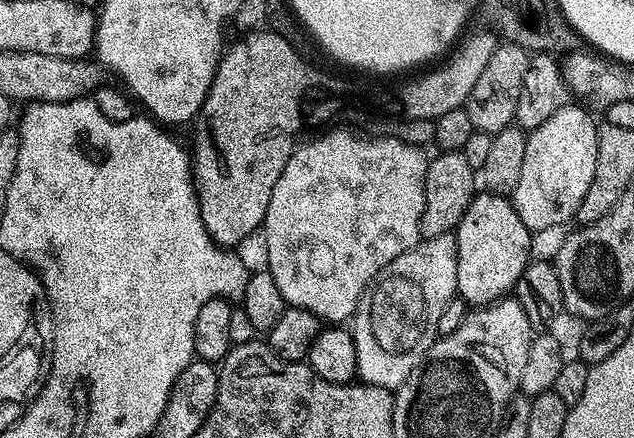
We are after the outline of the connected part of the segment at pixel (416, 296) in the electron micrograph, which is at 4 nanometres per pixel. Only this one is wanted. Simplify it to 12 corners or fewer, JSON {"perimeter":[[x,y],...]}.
{"perimeter":[[454,234],[385,265],[353,316],[358,378],[399,388],[456,295]]}

